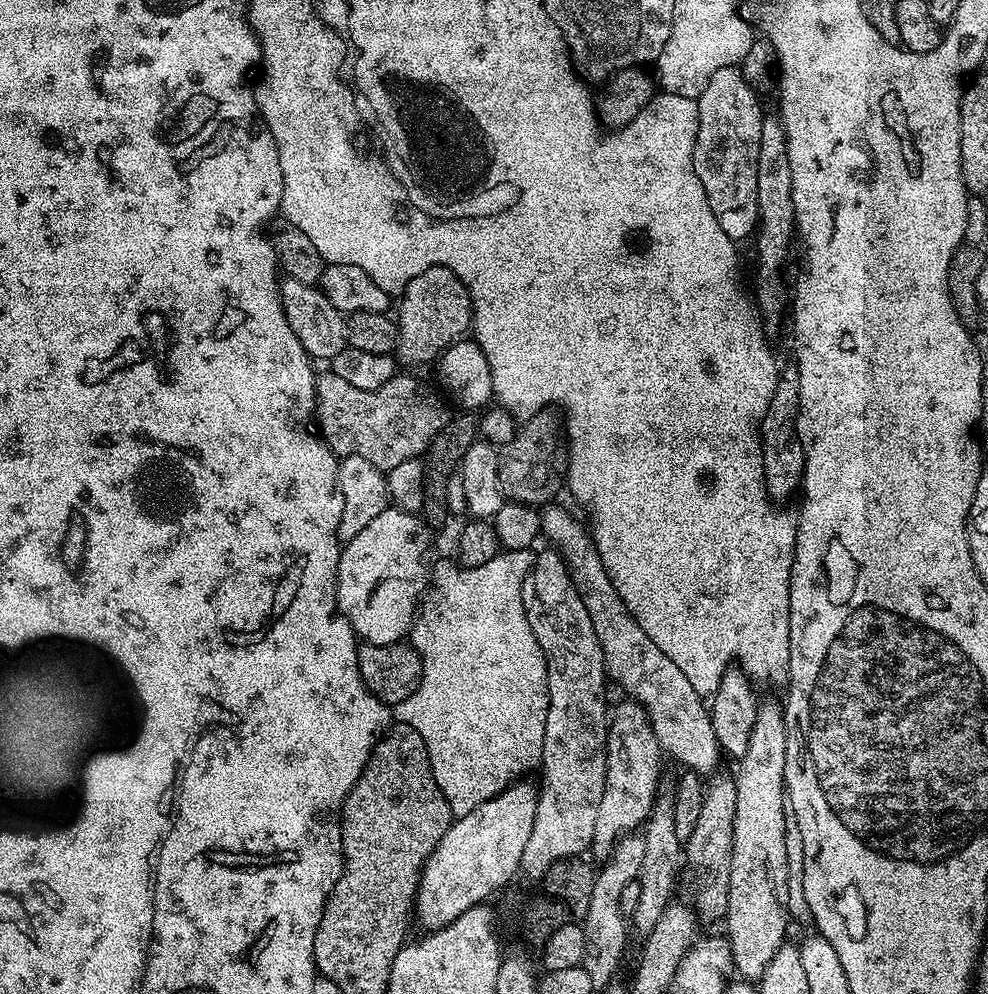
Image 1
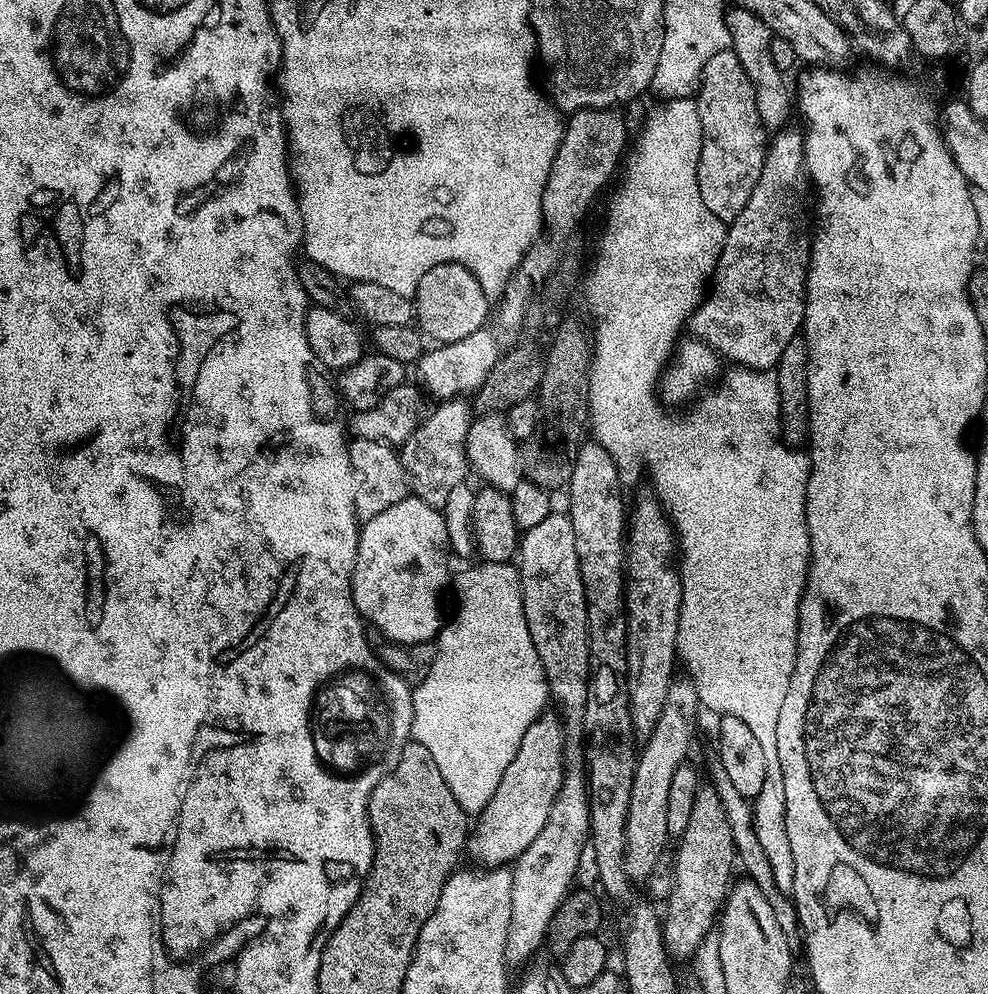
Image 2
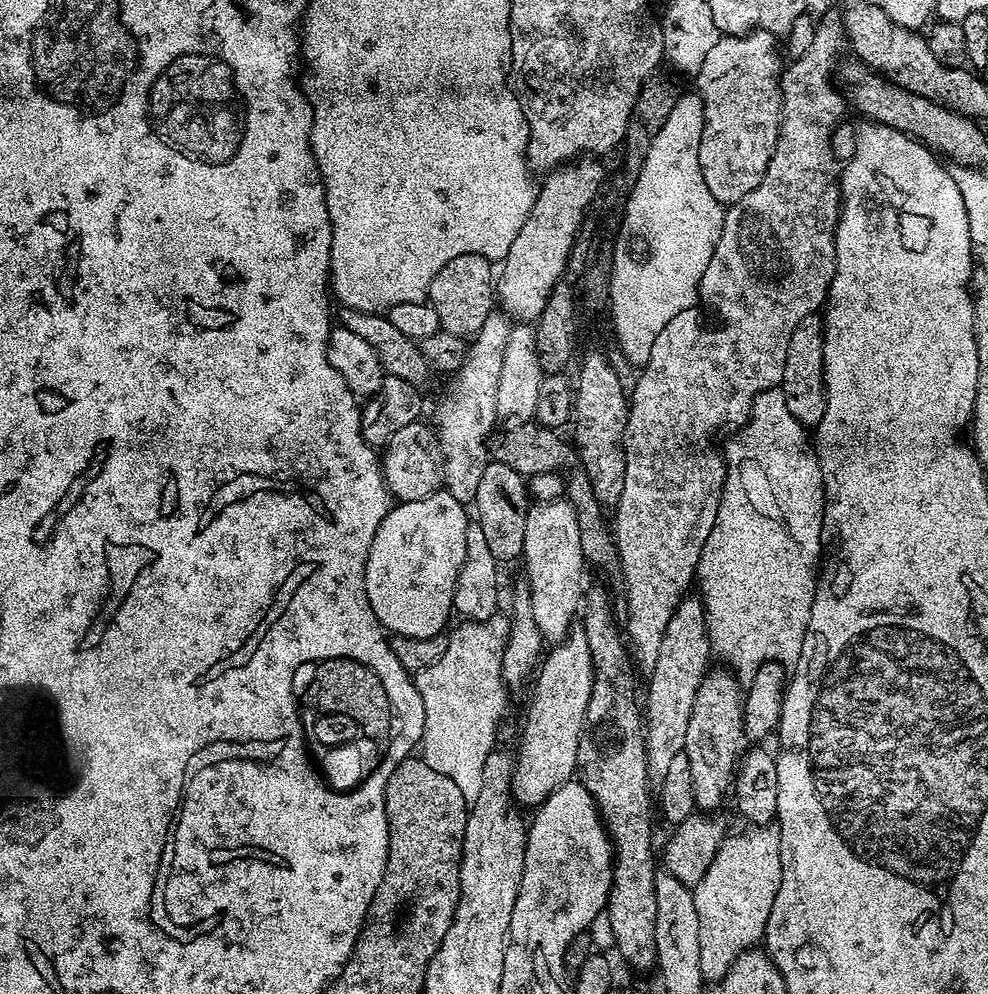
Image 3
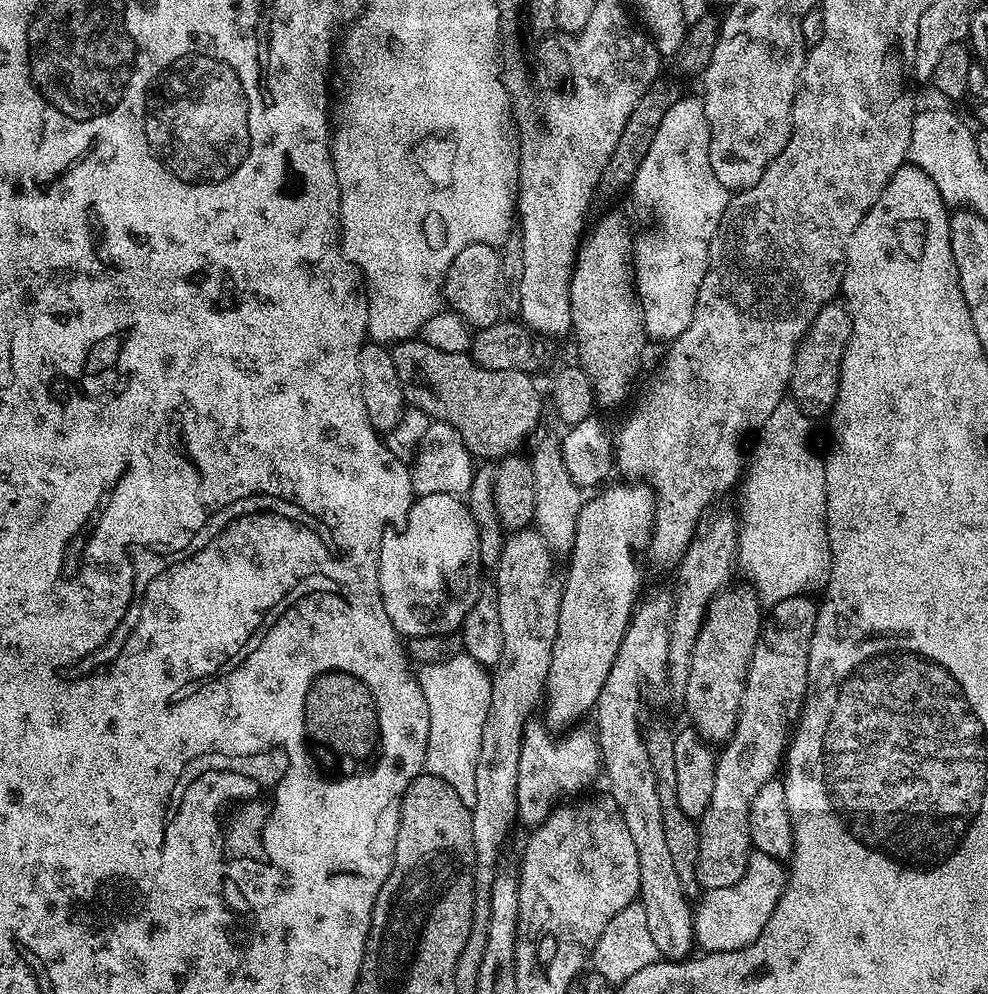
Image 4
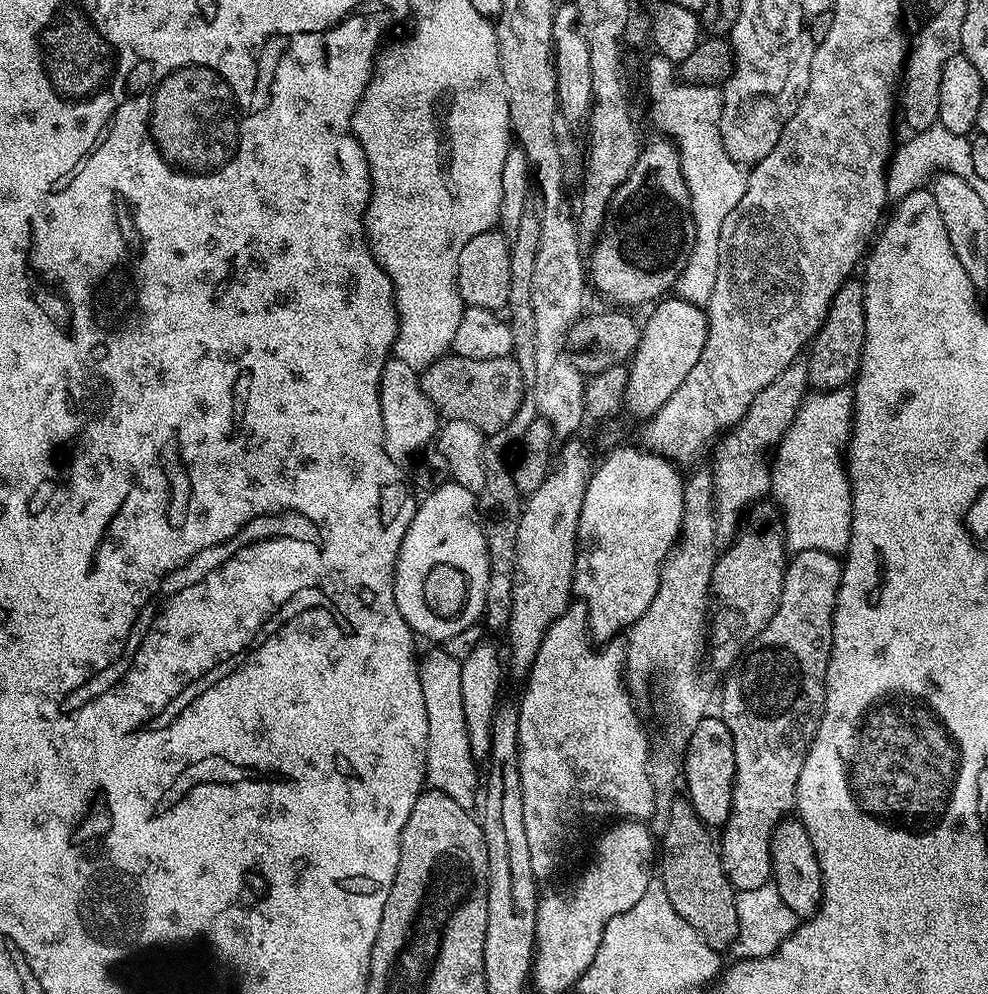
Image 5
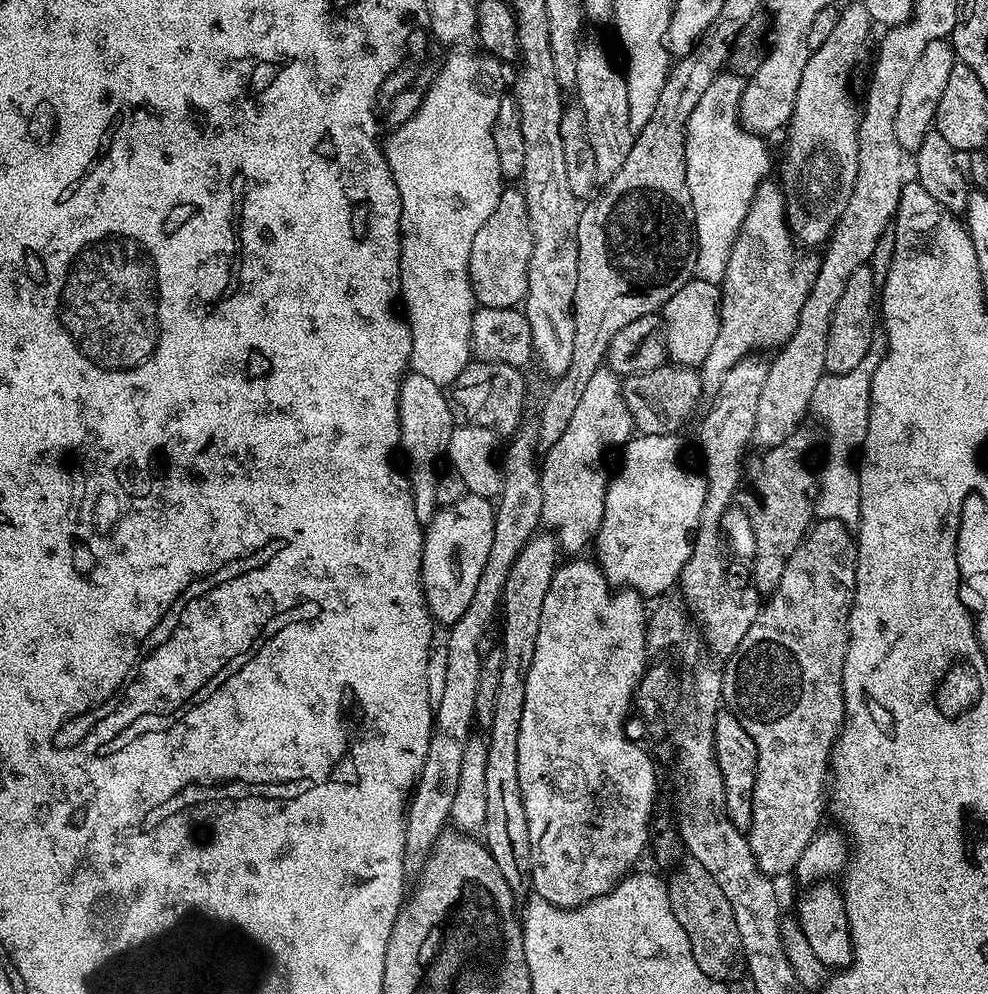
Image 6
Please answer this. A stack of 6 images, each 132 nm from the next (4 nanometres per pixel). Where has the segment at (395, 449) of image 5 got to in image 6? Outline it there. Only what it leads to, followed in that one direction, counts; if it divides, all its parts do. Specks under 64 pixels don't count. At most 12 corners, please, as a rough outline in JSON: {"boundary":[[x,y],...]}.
{"boundary":[[409,371],[398,390],[399,451],[414,514],[438,511],[454,413],[445,389]]}

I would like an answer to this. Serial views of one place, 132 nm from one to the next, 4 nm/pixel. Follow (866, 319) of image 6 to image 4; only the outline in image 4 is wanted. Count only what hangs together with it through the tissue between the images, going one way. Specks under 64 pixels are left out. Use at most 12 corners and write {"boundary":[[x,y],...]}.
{"boundary":[[843,303],[818,310],[788,392],[810,418],[831,413],[852,340]]}

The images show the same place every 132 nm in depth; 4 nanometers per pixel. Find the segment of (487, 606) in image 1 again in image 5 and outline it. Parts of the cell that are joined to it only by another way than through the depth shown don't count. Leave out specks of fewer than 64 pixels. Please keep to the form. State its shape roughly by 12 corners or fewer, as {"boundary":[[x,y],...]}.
{"boundary":[[419,657],[426,780],[469,810],[482,778],[462,708],[461,661]]}

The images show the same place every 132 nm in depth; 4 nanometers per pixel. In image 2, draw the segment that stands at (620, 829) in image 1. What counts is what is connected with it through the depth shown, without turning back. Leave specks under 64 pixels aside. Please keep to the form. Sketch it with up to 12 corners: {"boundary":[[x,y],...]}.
{"boundary":[[659,500],[626,528],[628,701],[646,738],[677,663],[678,541]]}

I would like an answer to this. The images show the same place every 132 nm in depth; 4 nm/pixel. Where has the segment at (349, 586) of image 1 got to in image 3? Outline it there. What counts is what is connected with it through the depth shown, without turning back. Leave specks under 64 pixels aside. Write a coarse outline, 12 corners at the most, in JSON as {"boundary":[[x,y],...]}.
{"boundary":[[447,490],[397,503],[366,558],[385,630],[449,627],[469,509]]}

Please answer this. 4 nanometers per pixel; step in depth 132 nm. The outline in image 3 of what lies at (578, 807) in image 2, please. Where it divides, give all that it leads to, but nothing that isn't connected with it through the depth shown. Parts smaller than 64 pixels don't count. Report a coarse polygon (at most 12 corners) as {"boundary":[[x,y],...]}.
{"boundary":[[564,498],[526,514],[532,620],[563,640],[582,608],[581,522]]}

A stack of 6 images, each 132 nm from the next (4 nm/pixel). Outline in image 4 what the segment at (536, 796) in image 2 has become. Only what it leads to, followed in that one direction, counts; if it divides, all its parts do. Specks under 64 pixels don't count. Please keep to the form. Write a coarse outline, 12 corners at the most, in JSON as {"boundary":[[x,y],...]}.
{"boundary":[[620,482],[578,514],[545,721],[595,709],[656,517]]}

